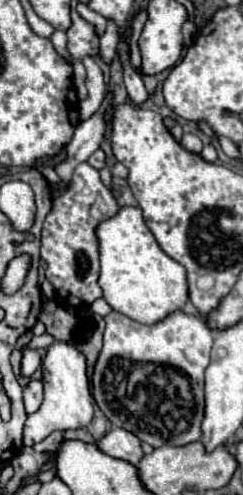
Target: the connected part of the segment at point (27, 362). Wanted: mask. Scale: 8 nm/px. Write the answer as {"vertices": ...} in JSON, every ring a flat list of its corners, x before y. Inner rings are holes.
{"vertices":[[25,348,25,350,23,350,23,368,21,368,23,376,31,378,33,372,35,372,39,366,41,366,41,356,39,356,39,352,35,352,35,350,31,350,31,348]]}

